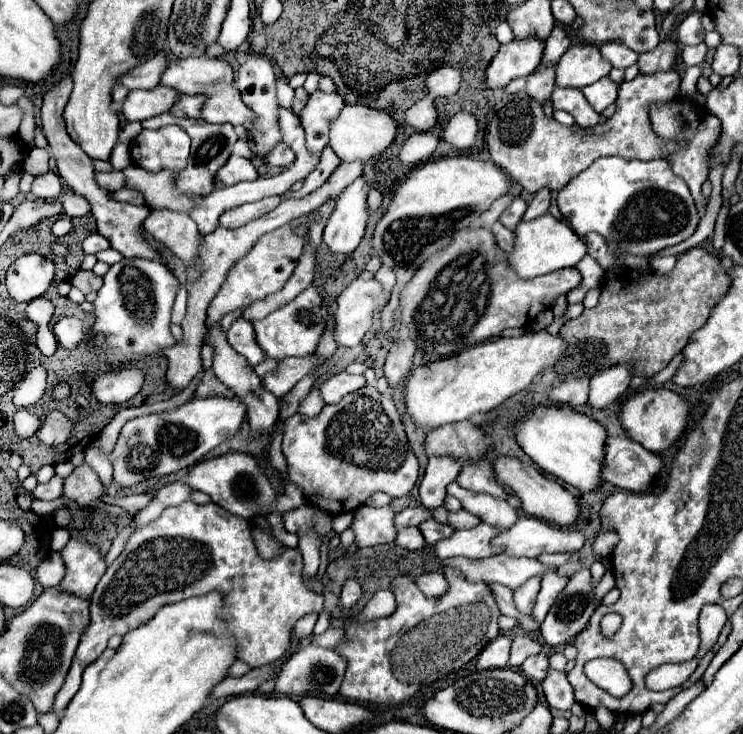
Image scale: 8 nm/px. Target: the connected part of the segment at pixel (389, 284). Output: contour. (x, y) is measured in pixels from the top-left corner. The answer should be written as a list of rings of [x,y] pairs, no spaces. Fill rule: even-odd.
[[[381,266],[379,268],[379,272],[375,274],[375,278],[383,284],[383,288],[385,290],[389,290],[391,292],[391,288],[395,286],[395,272],[391,270],[391,268],[385,268],[385,266]]]

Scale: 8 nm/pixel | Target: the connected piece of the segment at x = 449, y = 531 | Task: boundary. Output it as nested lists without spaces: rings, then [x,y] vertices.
[[[433,518],[419,524],[419,528],[421,528],[421,534],[425,536],[427,544],[437,544],[437,540],[449,538],[454,532],[454,529],[448,524],[439,523]]]

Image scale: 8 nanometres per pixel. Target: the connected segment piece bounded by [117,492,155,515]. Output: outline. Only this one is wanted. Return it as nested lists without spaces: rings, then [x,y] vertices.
[[[155,492],[119,497],[117,505],[134,515],[148,505],[150,500],[152,500],[152,496],[155,496]]]

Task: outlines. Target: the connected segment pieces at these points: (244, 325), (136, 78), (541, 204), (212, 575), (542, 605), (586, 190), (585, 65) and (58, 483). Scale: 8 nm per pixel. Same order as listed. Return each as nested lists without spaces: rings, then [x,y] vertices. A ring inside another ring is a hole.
[[[237,318],[233,322],[233,326],[229,328],[227,342],[235,348],[237,354],[241,354],[241,356],[247,358],[247,364],[251,368],[255,368],[257,364],[261,364],[261,360],[267,358],[265,352],[259,348],[257,340],[255,340],[255,332],[253,332],[251,322],[247,322],[243,318]]]
[[[157,54],[151,60],[147,60],[145,64],[139,64],[137,68],[131,68],[125,76],[121,76],[119,84],[127,86],[129,90],[135,88],[143,88],[143,90],[153,90],[159,86],[161,80],[161,72],[167,66],[167,58],[165,54]]]
[[[545,188],[545,190],[539,190],[533,198],[533,202],[529,204],[523,220],[533,220],[533,218],[539,218],[543,216],[547,210],[549,210],[549,202],[551,202],[551,192]]]
[[[183,502],[165,508],[157,520],[145,524],[129,538],[125,550],[99,580],[91,596],[91,622],[81,634],[71,670],[55,698],[53,710],[65,710],[81,686],[85,666],[103,654],[111,636],[123,636],[139,628],[167,604],[201,596],[209,590],[225,594],[223,610],[239,642],[239,660],[251,668],[279,660],[289,648],[297,620],[323,608],[323,596],[303,586],[301,566],[303,558],[297,548],[283,546],[283,554],[275,560],[259,558],[249,522],[231,516],[217,504]]]
[[[555,570],[549,572],[549,576],[543,576],[545,580],[541,582],[541,590],[537,594],[537,602],[535,602],[535,608],[533,608],[533,616],[537,622],[543,622],[545,620],[545,614],[549,612],[549,608],[553,606],[555,598],[559,596],[559,592],[563,590],[563,586],[569,582],[567,576],[561,576],[557,574]]]
[[[597,158],[587,170],[583,170],[577,178],[573,178],[559,194],[557,194],[557,204],[561,214],[571,222],[571,228],[577,234],[589,234],[595,232],[605,238],[609,250],[615,254],[625,252],[633,256],[655,256],[663,248],[675,246],[689,238],[699,222],[693,196],[687,188],[687,184],[675,176],[665,160],[651,160],[651,162],[641,162],[641,160],[625,160],[625,158]]]
[[[573,44],[557,64],[557,86],[585,88],[607,76],[611,68],[595,44]]]
[[[53,476],[47,484],[39,484],[33,490],[33,496],[39,500],[57,500],[59,496],[63,496],[63,478]]]

